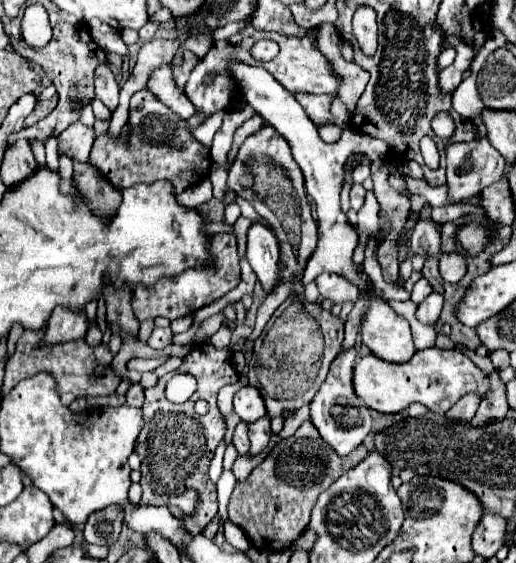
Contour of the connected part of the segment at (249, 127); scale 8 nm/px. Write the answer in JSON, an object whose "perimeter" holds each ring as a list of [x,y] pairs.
{"perimeter":[[[252,116],[252,120],[244,122],[244,124],[242,124],[242,126],[236,130],[236,136],[234,136],[234,146],[232,146],[230,154],[228,154],[230,162],[234,162],[234,158],[236,158],[236,154],[238,154],[238,148],[242,146],[242,142],[244,142],[244,140],[246,140],[250,134],[258,132],[262,126],[264,126],[264,120],[262,120],[260,116]]]}

